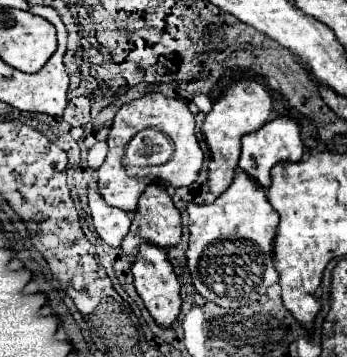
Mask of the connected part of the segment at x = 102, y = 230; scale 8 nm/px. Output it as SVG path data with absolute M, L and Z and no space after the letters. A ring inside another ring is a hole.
M93 183L89 187L89 207L91 207L91 217L93 217L93 227L97 235L109 245L109 247L119 247L123 237L129 233L131 217L129 213L109 207L103 197L97 191L97 185Z

